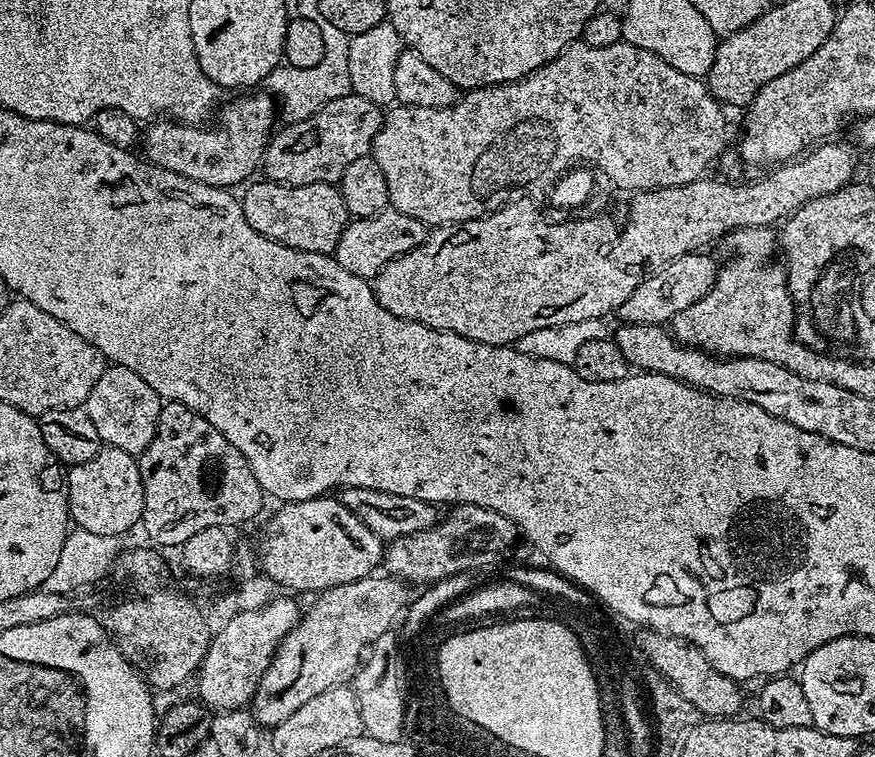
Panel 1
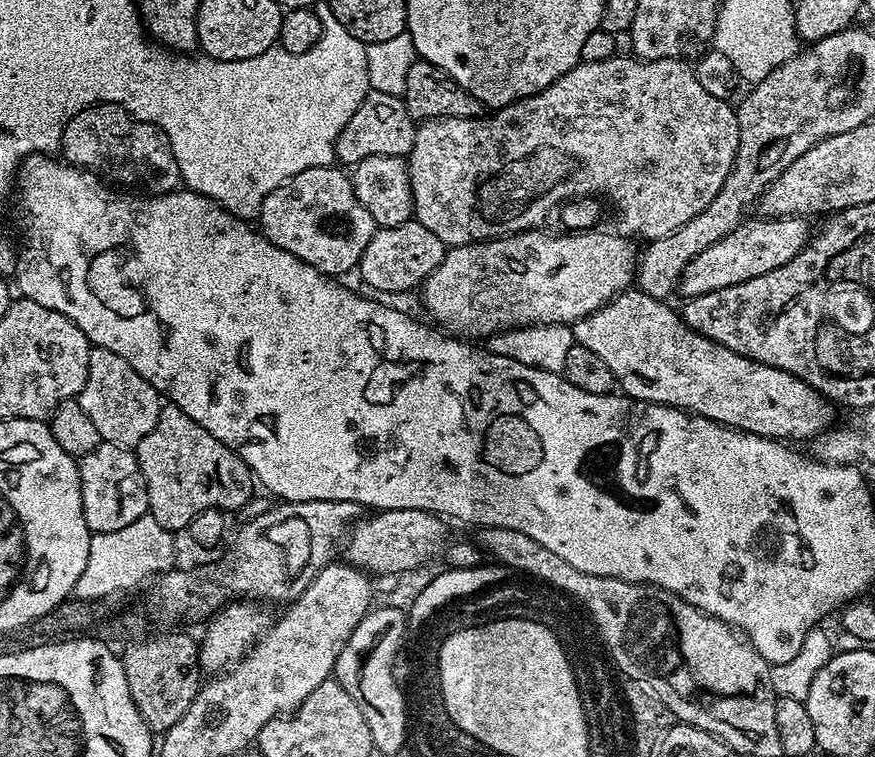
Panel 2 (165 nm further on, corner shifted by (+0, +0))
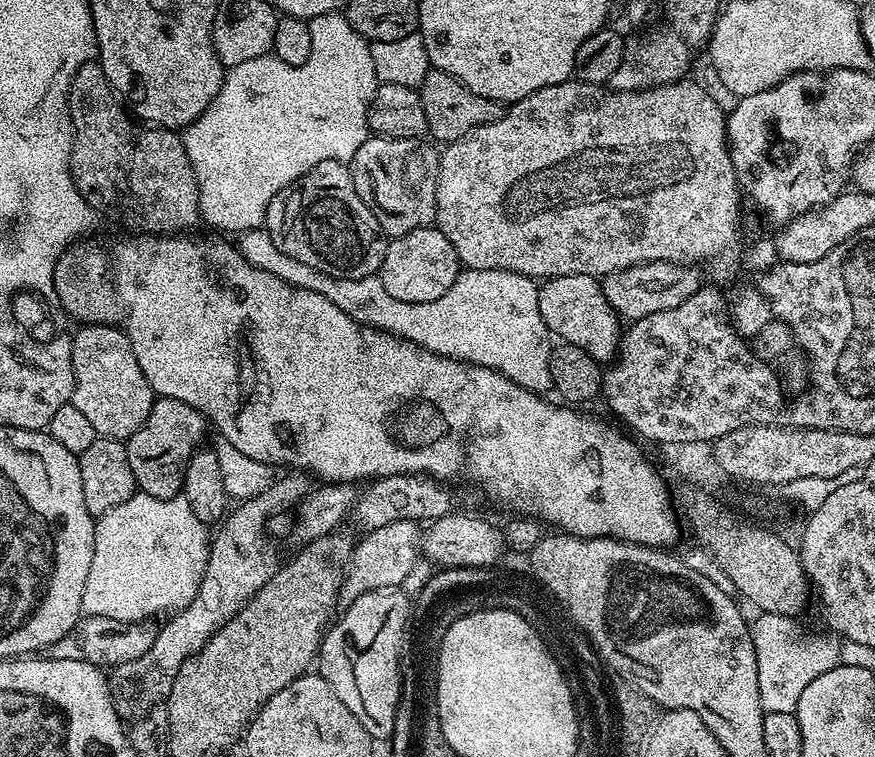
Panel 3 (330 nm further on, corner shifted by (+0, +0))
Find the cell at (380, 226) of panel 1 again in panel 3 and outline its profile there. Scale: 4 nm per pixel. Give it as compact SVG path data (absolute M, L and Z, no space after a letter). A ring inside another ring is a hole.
M435 226L410 230L410 234L393 236L382 258L379 270L382 286L398 302L434 302L454 286L462 265L450 238Z

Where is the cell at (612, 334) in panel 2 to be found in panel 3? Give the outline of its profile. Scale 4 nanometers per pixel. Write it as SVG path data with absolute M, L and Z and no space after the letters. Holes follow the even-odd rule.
M586 274L554 276L545 279L539 285L539 289L538 310L542 310L542 322L546 322L549 332L557 341L578 346L582 350L586 350L586 354L590 354L590 358L601 362L611 362L616 359L622 335L622 320L616 315L610 302L606 300L604 285L597 277Z

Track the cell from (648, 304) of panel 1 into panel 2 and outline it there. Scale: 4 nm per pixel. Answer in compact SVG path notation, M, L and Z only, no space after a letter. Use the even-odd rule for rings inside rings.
M778 216L759 219L745 219L730 234L726 234L726 238L720 238L718 242L706 246L702 254L694 257L680 275L679 295L691 298L710 294L726 286L738 286L738 282L746 282L750 278L770 274L770 270L778 270L778 266L786 266L790 258L794 258L808 245L809 221L805 217Z

